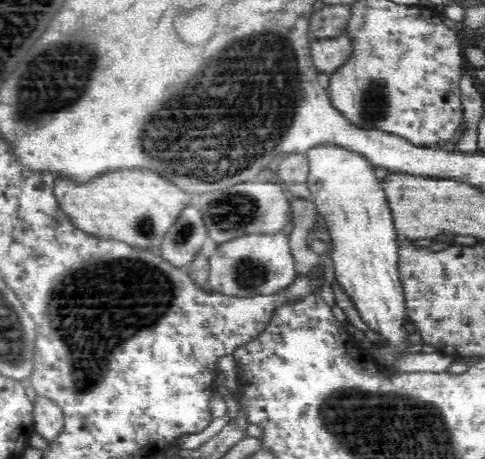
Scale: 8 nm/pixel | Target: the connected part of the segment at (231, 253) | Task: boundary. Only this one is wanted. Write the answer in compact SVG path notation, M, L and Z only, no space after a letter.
M281 230L241 236L208 249L210 260L207 284L216 293L238 298L271 295L292 286L293 280L297 277L296 266L290 253L289 236Z

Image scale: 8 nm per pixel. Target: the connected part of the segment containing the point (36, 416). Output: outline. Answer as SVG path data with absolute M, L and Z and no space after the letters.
M38 395L33 402L33 423L34 431L50 442L62 432L62 409L53 400Z

